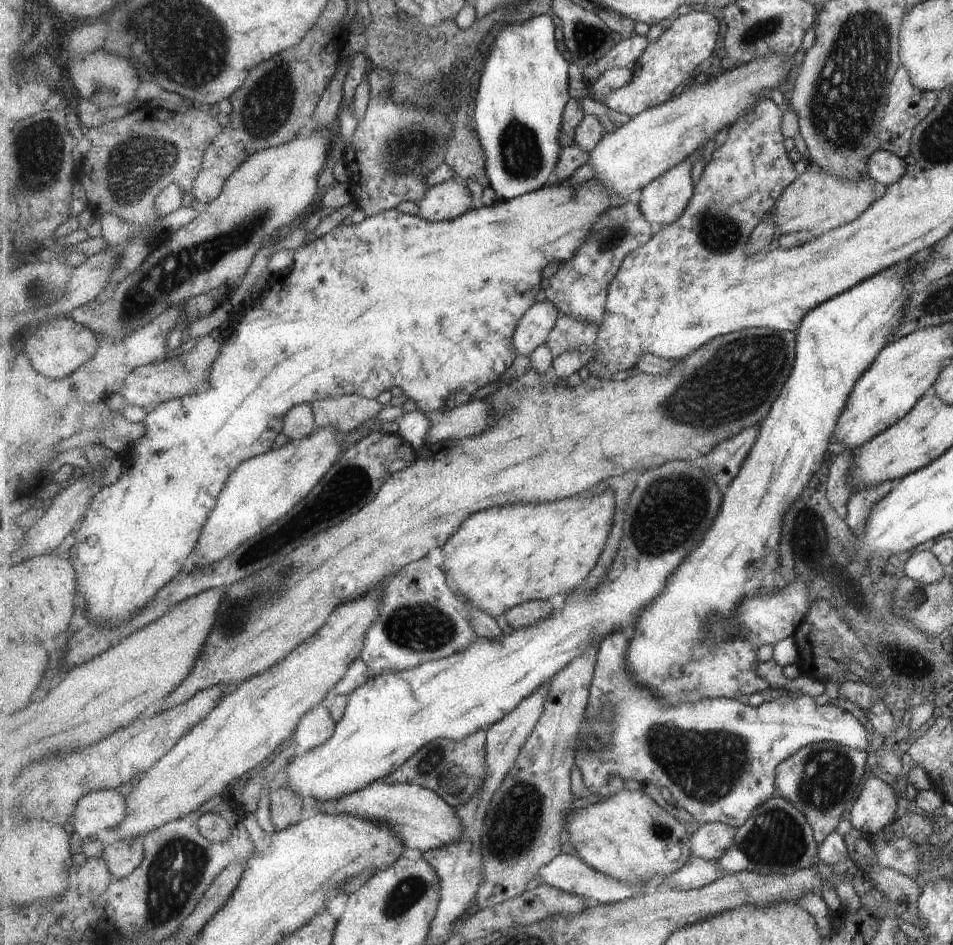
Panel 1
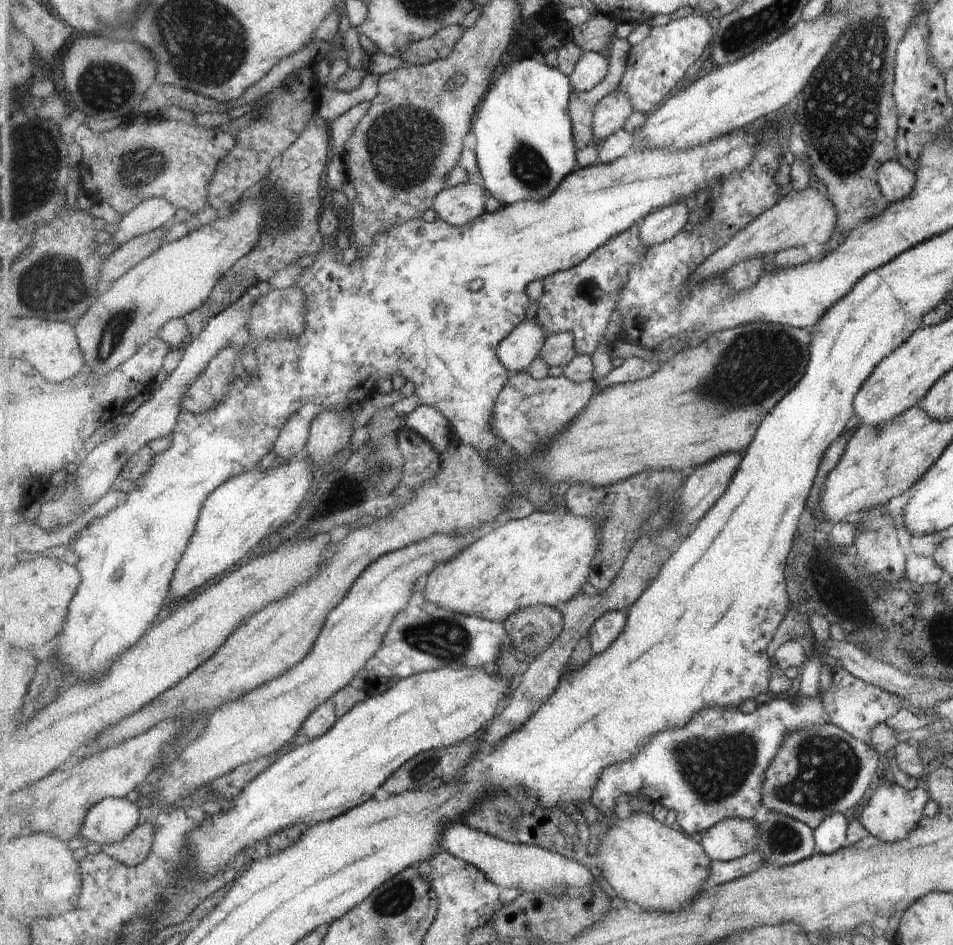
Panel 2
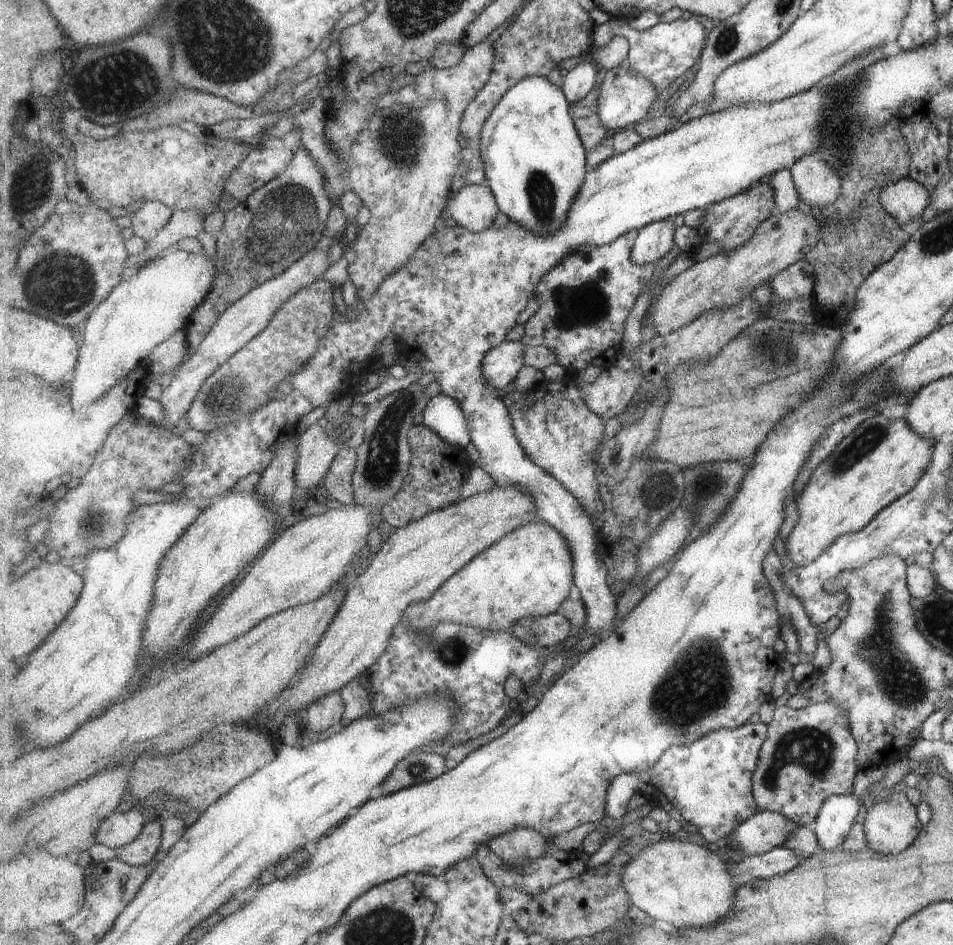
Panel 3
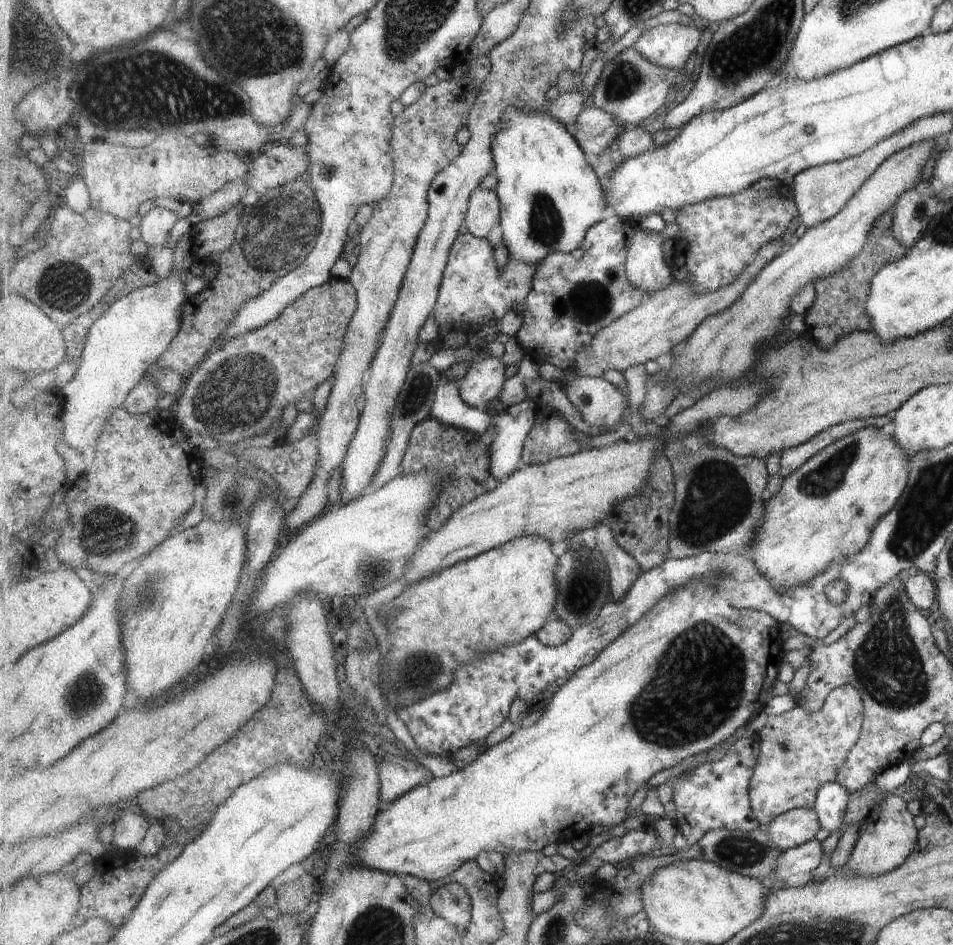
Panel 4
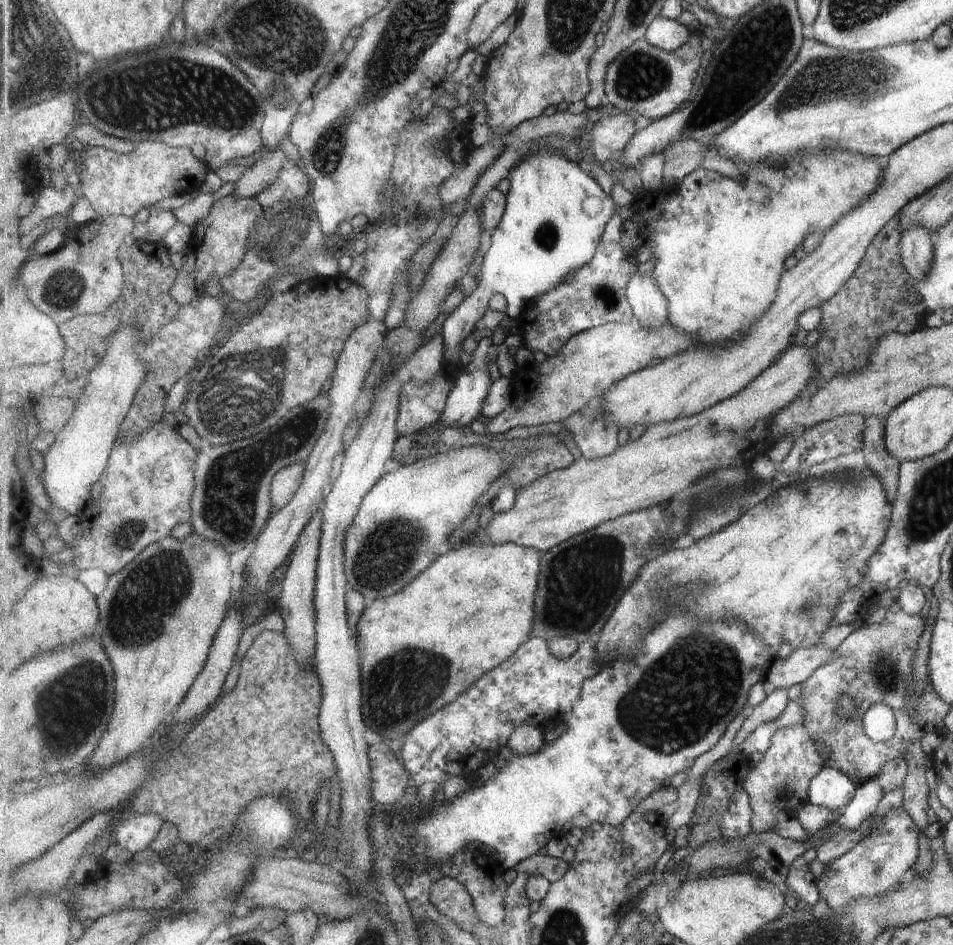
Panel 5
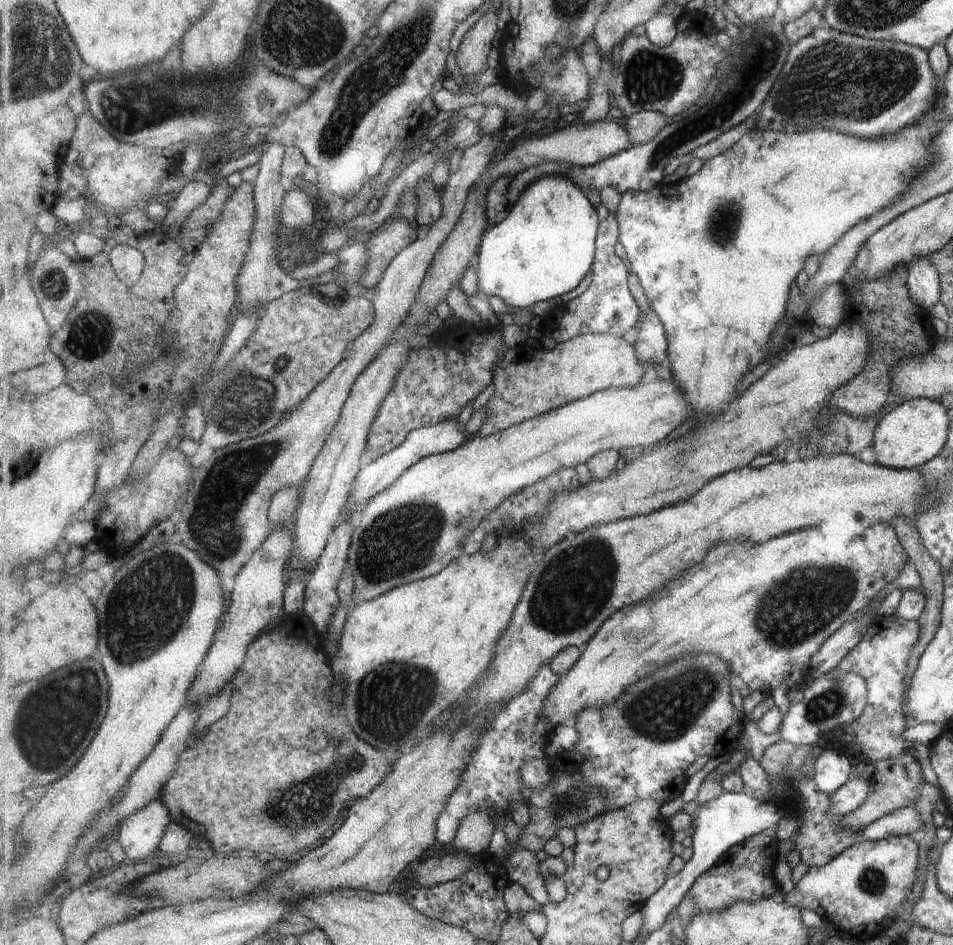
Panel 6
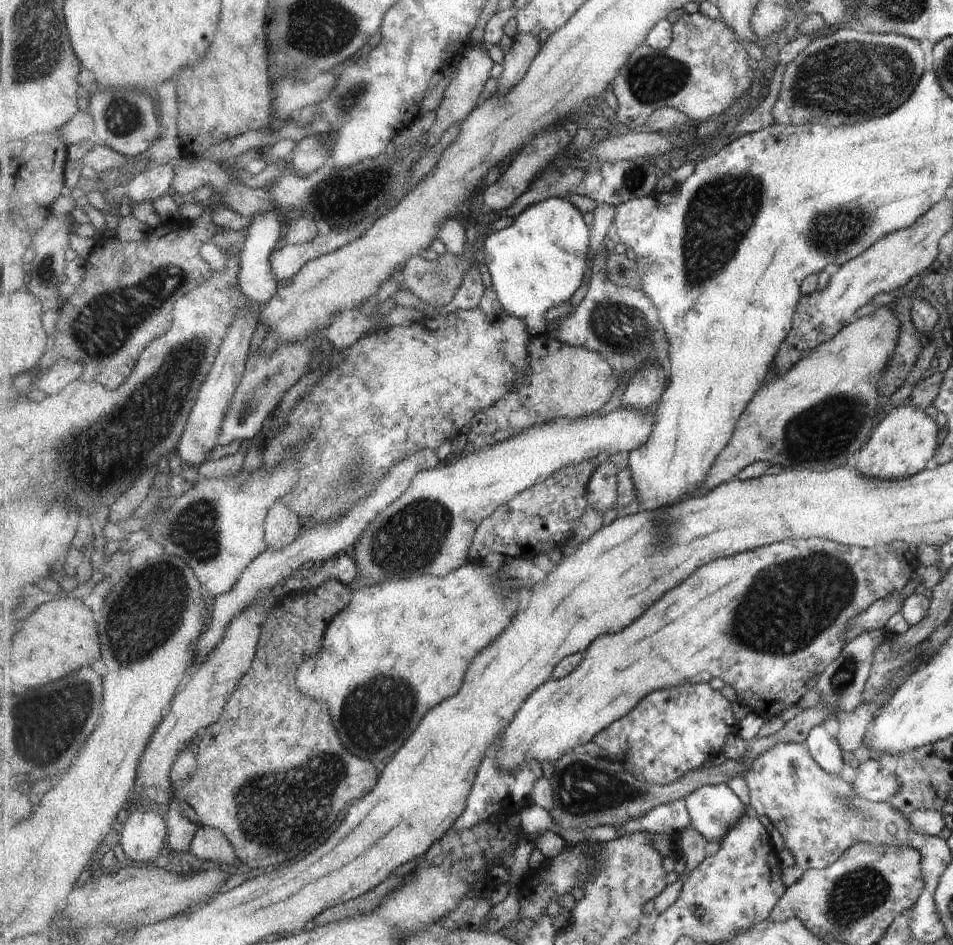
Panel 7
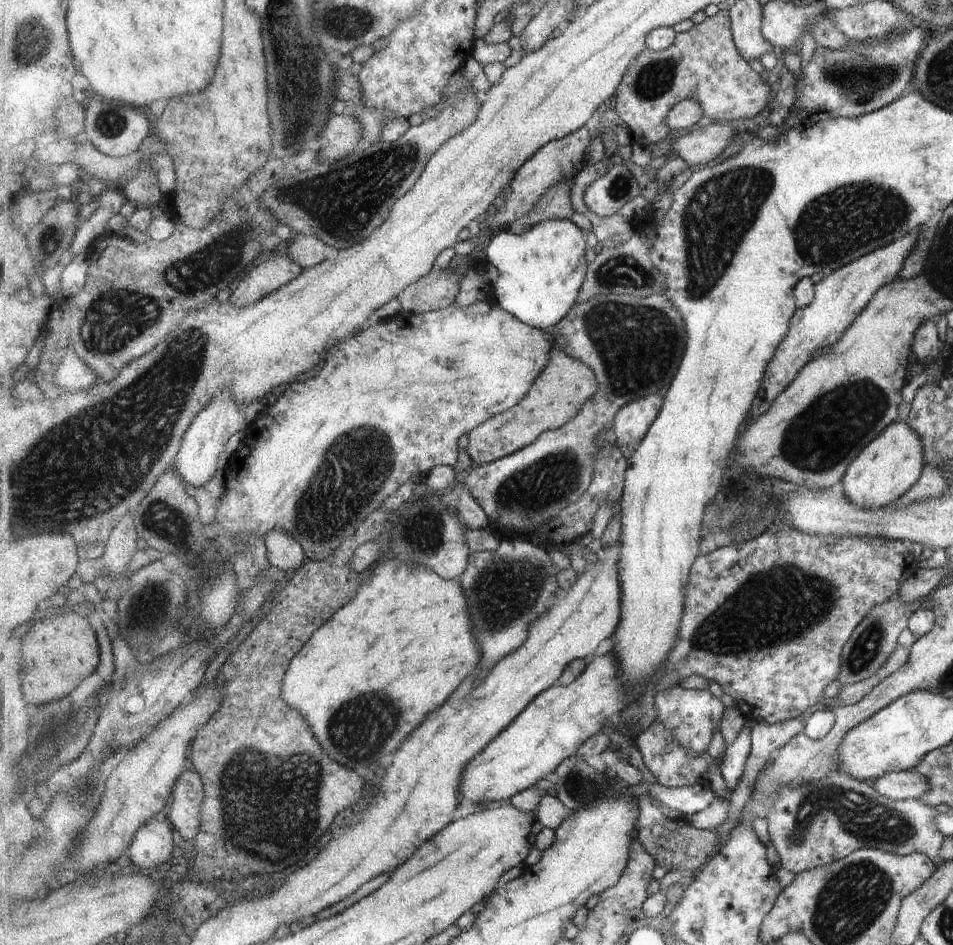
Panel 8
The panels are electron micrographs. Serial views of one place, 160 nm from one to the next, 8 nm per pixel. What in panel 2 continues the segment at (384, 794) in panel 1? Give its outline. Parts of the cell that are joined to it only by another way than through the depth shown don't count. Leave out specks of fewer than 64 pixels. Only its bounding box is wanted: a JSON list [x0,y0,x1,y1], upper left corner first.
[442,822,598,893]

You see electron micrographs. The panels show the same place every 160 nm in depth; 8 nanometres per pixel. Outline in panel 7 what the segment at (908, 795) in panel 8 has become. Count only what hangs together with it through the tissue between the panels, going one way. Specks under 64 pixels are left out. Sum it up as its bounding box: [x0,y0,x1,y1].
[851,759,899,802]

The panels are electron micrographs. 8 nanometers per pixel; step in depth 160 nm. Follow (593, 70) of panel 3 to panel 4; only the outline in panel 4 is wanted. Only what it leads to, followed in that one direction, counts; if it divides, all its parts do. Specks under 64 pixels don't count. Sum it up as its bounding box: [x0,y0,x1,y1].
[546,90,590,130]

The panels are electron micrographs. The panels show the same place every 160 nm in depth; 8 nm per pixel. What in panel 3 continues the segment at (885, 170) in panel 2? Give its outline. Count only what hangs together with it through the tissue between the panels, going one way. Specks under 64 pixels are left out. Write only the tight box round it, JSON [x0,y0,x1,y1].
[878,176,930,226]

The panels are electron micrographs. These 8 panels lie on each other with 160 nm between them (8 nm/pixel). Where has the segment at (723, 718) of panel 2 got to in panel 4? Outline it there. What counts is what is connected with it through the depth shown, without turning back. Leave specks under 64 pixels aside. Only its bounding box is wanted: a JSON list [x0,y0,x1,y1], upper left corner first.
[673,733,761,846]

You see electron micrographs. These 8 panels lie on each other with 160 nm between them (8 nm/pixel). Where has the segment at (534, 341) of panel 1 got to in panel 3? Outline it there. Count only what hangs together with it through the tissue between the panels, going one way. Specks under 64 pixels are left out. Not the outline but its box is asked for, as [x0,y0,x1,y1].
[482,341,523,390]

